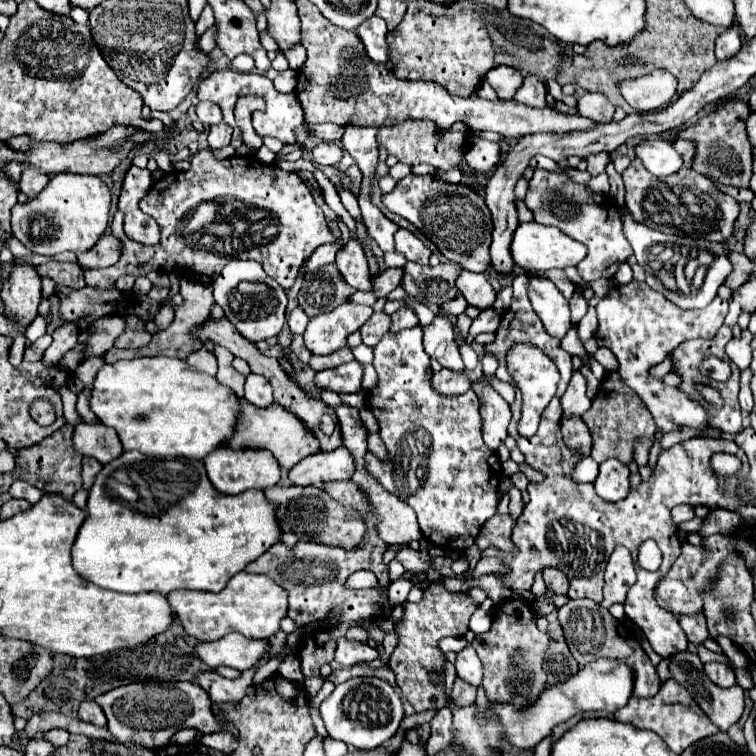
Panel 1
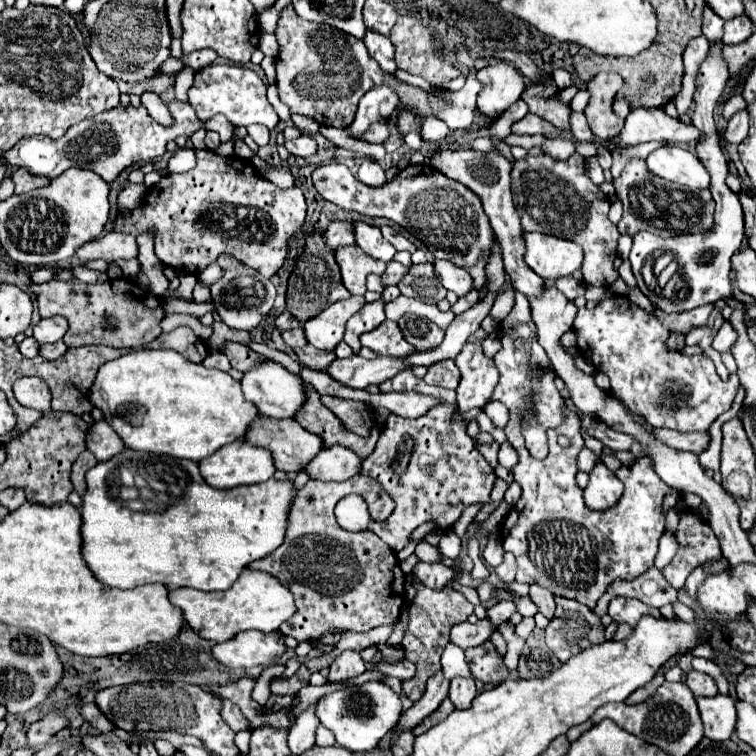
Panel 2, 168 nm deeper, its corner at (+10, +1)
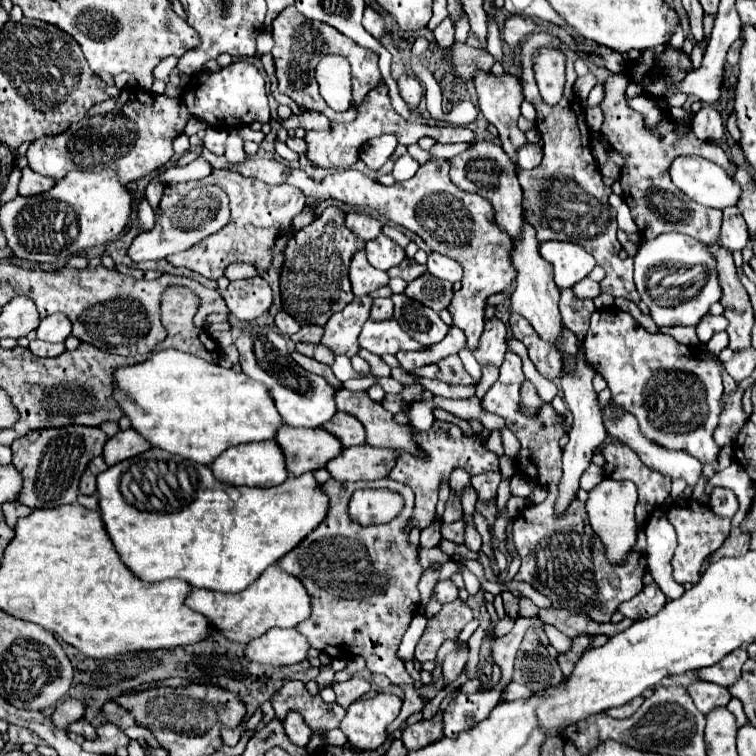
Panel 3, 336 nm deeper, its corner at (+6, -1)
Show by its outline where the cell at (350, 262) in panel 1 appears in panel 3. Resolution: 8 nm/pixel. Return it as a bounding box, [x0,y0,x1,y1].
[349,249,389,297]

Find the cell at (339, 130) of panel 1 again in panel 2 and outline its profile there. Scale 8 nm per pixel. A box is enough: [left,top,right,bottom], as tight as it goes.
[291,115,319,133]

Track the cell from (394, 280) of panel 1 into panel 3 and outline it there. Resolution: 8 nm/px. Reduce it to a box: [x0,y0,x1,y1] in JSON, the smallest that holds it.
[387,259,427,283]

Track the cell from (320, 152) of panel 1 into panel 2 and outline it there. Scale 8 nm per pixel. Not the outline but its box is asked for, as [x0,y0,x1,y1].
[285,135,317,157]

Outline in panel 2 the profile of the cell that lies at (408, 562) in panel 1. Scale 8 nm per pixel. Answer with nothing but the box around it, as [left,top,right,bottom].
[413,561,453,591]

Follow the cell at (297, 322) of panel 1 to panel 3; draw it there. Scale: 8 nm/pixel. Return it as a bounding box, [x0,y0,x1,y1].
[275,311,299,335]

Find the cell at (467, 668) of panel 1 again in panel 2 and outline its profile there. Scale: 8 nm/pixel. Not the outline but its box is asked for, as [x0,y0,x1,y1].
[449,677,477,709]

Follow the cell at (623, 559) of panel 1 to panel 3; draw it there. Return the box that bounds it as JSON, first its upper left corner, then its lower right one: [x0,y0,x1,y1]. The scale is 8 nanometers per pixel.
[617,583,667,621]

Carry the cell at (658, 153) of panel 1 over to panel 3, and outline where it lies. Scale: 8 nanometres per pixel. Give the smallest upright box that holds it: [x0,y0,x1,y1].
[669,155,741,209]

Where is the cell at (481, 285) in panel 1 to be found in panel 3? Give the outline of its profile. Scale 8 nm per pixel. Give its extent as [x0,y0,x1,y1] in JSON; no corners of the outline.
[427,253,463,283]

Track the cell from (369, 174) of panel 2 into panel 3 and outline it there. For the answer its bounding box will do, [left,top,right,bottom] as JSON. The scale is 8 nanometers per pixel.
[361,135,397,171]

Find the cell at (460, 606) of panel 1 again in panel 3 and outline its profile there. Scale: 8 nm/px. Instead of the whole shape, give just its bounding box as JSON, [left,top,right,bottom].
[415,597,473,663]

